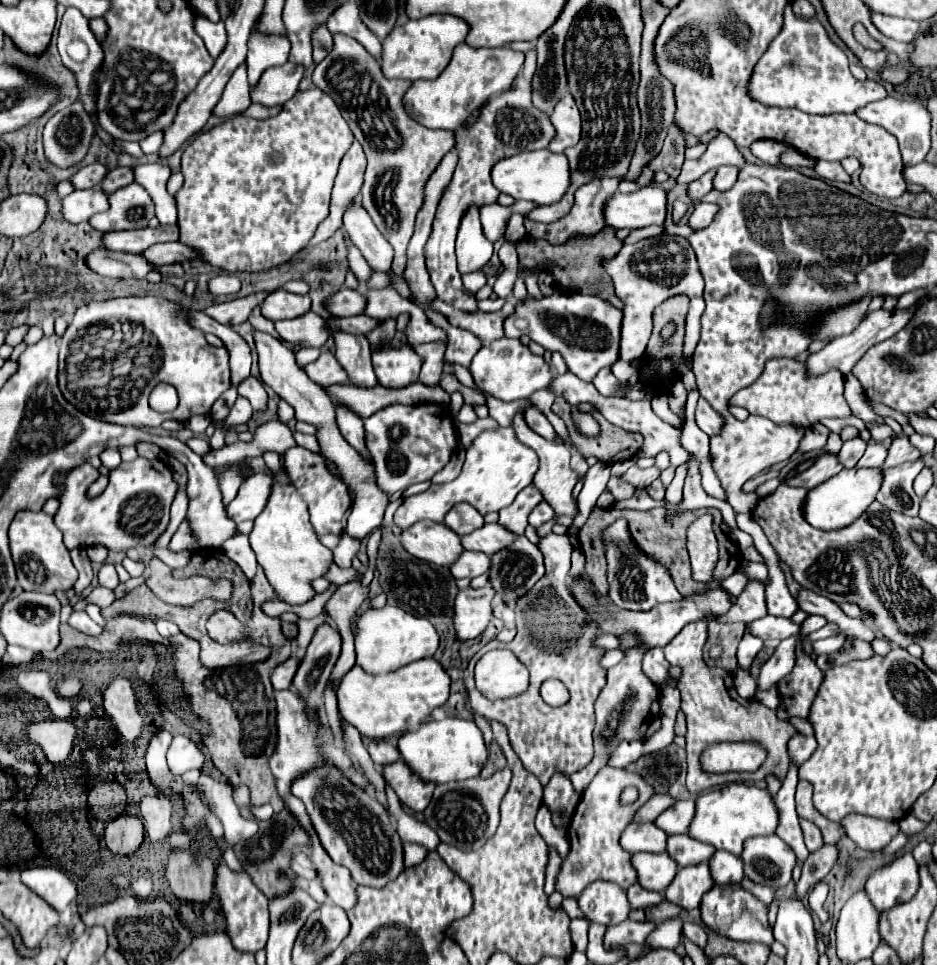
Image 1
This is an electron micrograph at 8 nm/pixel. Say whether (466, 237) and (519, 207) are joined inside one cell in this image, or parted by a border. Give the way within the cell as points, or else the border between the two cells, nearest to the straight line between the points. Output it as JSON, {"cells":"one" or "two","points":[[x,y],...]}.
{"cells":"two","points":[[479,207],[480,222],[483,228],[483,232],[485,233],[485,236],[492,243],[494,243]]}

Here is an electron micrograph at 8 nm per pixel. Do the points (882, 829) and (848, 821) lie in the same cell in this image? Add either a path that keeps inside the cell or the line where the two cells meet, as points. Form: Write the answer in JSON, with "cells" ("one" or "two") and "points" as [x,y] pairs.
{"cells":"one","points":[[865,821]]}

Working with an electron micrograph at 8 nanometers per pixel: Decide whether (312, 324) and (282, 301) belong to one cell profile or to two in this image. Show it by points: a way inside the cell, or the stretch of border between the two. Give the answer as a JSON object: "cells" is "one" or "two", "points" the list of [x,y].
{"cells":"two","points":[[274,323],[279,320],[297,318],[297,316],[302,316],[303,314],[305,314],[305,312],[308,312],[310,309]]}

